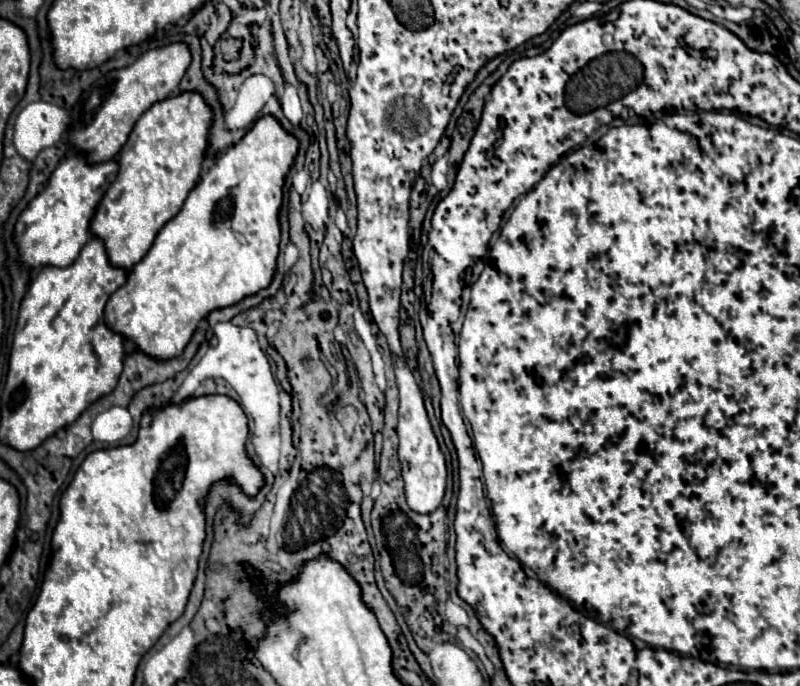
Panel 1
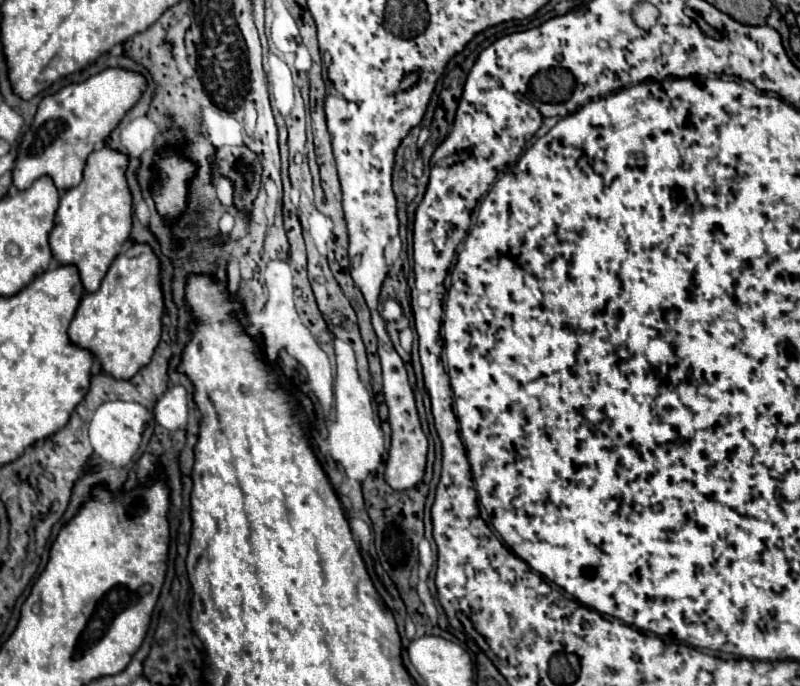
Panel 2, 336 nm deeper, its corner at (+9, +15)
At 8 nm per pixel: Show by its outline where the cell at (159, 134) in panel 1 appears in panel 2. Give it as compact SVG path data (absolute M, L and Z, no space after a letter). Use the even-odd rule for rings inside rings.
M102 145L88 155L80 185L64 191L60 195L60 205L58 205L58 211L54 217L54 229L50 231L50 251L52 251L54 261L58 261L58 265L78 267L80 281L82 281L86 293L94 293L100 287L102 277L106 275L106 271L108 271L110 263L114 261L114 257L118 255L118 251L122 249L122 243L126 243L130 229L132 229L132 195L126 187L124 173L126 173L126 157L122 153L116 153L116 151L108 149L106 145Z

